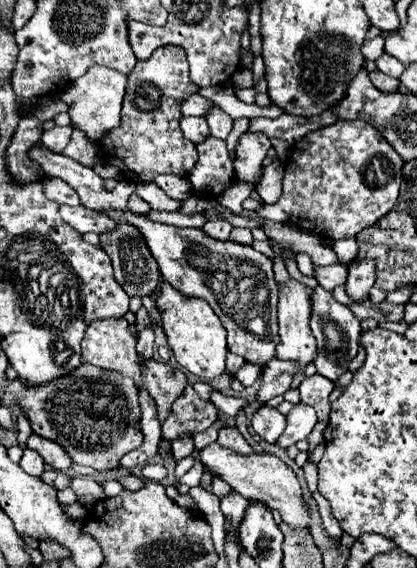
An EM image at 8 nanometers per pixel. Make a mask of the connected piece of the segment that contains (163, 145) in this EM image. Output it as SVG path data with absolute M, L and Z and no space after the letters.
M160 46L148 60L136 62L128 74L122 124L98 142L102 158L110 164L120 164L120 170L134 182L154 182L158 174L188 176L196 164L196 146L184 138L178 126L182 118L180 100L186 100L196 90L198 86L188 76L182 48Z

